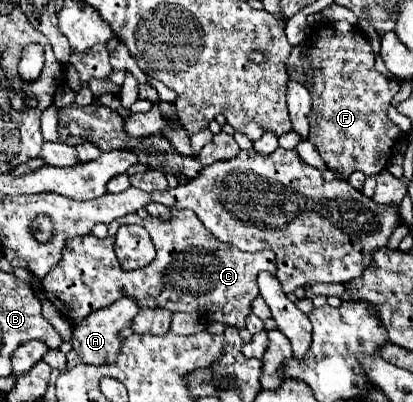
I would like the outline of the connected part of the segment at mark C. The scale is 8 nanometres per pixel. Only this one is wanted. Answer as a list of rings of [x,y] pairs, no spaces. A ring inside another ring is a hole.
[[[173,210],[169,222],[161,222],[153,216],[139,218],[137,214],[119,218],[109,224],[107,238],[99,240],[93,234],[71,238],[65,244],[61,262],[41,280],[47,298],[73,326],[79,324],[93,310],[111,306],[117,298],[131,296],[137,298],[139,308],[165,306],[171,312],[187,312],[195,320],[223,322],[225,326],[245,328],[245,318],[251,314],[251,302],[259,294],[257,274],[267,270],[275,274],[275,254],[271,250],[263,252],[241,252],[239,248],[225,246],[205,226],[191,210]],[[121,224],[141,224],[151,234],[157,248],[157,258],[143,266],[141,270],[125,272],[121,270],[113,244],[115,232]]]

